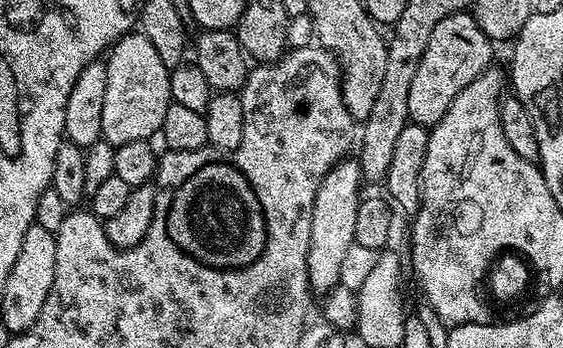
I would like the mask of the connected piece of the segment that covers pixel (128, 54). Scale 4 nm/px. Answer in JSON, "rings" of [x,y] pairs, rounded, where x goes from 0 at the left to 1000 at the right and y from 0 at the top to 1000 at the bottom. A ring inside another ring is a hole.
{"rings":[[[233,86],[199,129],[185,181],[192,213],[192,261],[185,270],[185,342],[178,348],[181,399],[211,425],[220,420],[220,408],[279,394],[306,290],[302,198],[284,178],[270,121],[263,121],[250,86]]]}

